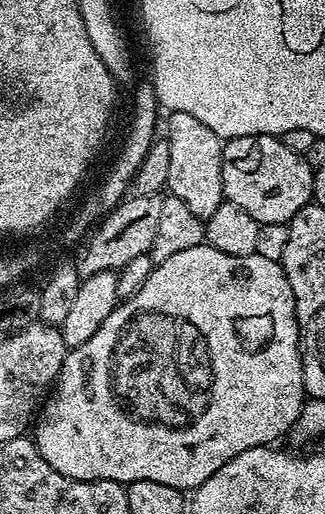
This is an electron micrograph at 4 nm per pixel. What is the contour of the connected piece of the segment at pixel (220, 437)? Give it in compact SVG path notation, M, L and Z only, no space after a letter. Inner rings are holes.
M205 243L189 247L187 251L178 251L178 255L170 255L170 259L159 262L146 283L142 283L132 297L123 298L116 309L110 311L106 323L102 323L102 327L90 335L90 339L69 348L60 368L60 376L39 410L34 425L34 440L46 463L50 463L54 471L75 481L118 481L127 487L131 481L150 479L154 483L170 483L170 487L181 491L194 491L206 483L206 479L210 479L218 467L226 467L234 455L242 455L242 451L250 447L272 445L279 442L276 440L283 433L284 436L291 434L292 425L298 419L305 400L296 300L294 291L290 291L283 264L274 259L262 259L262 255L256 252L241 257L226 255L226 251L218 251Z

